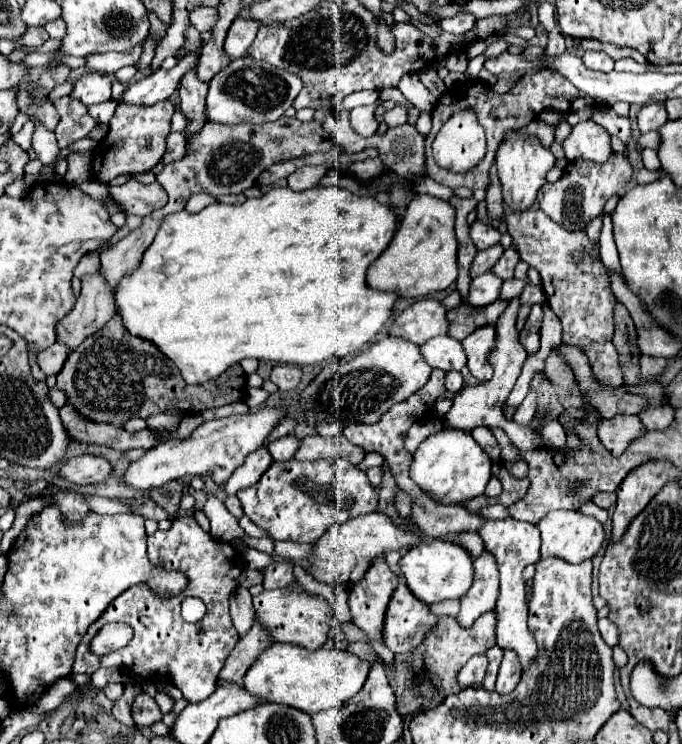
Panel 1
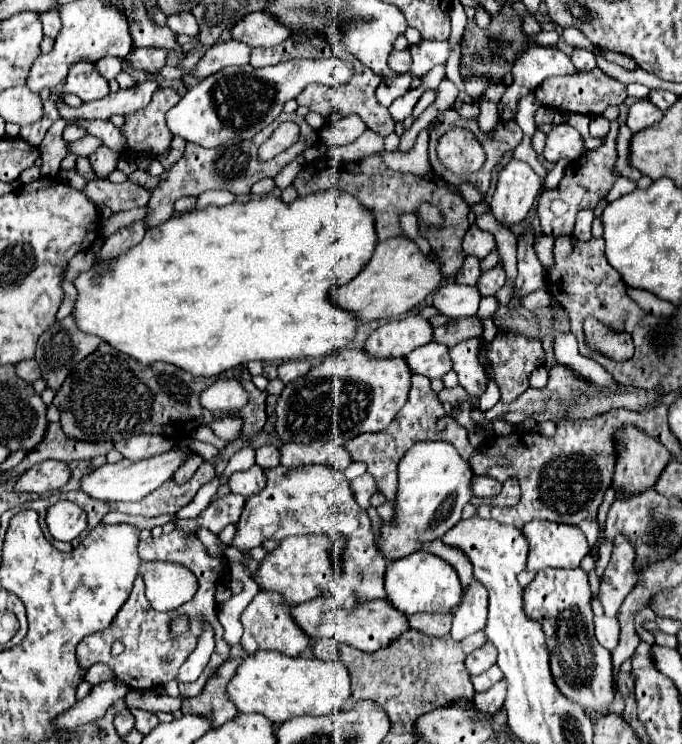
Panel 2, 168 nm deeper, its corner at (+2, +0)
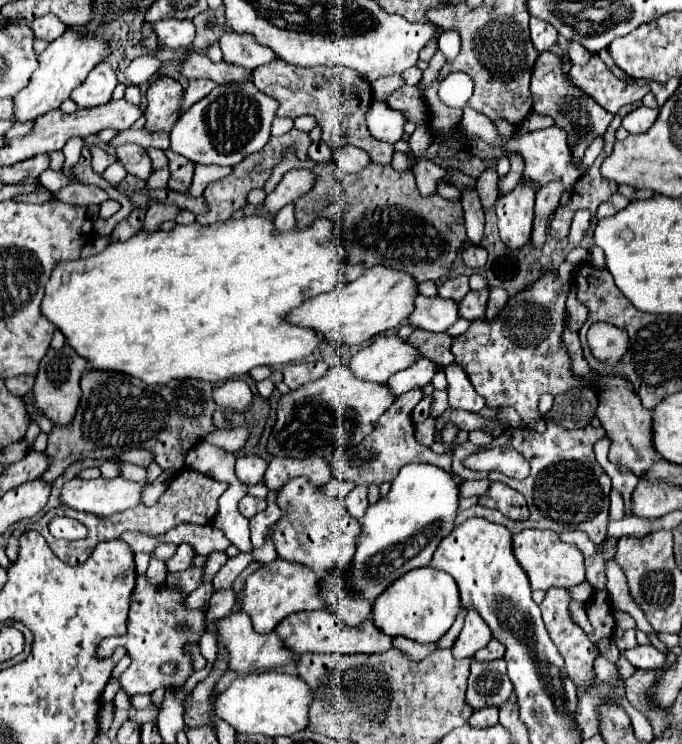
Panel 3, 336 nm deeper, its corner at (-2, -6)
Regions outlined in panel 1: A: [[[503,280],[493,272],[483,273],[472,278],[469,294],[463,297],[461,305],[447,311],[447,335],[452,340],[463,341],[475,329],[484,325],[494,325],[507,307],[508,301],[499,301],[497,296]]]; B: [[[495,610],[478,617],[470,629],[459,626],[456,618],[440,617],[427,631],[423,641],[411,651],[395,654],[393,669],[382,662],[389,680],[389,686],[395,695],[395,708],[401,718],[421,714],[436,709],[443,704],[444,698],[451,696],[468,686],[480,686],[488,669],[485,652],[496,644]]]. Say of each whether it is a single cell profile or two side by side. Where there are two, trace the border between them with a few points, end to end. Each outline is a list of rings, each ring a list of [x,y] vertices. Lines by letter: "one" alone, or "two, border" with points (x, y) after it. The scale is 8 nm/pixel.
A: two, border (496, 300), (484, 307), (476, 307), (463, 302)
B: two, border (483, 654), (478, 653), (474, 655), (458, 671), (457, 679), (463, 687)

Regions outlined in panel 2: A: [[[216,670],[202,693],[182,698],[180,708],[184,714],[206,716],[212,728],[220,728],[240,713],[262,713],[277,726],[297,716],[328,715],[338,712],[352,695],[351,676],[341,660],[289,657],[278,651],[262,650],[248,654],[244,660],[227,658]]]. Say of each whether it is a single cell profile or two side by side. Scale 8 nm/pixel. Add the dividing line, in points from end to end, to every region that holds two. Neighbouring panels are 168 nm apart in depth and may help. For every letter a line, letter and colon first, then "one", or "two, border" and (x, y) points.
A: two, border (244, 660), (227, 682), (228, 697), (240, 712)

